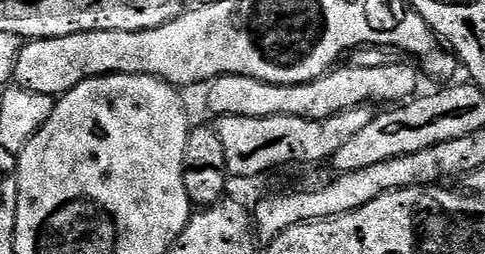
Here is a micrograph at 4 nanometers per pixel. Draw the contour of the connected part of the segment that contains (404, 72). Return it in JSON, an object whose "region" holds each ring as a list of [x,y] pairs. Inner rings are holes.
{"region":[[[406,60],[388,64],[384,68],[360,68],[346,64],[304,84],[268,84],[252,76],[220,74],[209,83],[206,106],[214,116],[300,116],[308,120],[320,120],[374,102],[402,104],[419,93],[419,67],[409,64],[414,65]]]}

